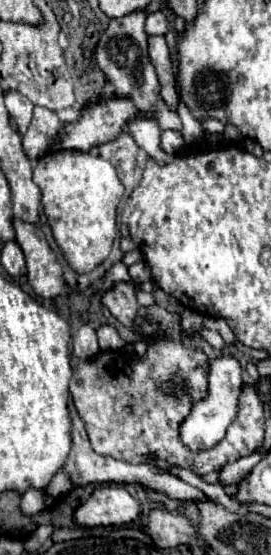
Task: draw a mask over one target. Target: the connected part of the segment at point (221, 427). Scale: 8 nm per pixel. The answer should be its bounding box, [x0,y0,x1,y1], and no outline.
[181,354,243,452]

